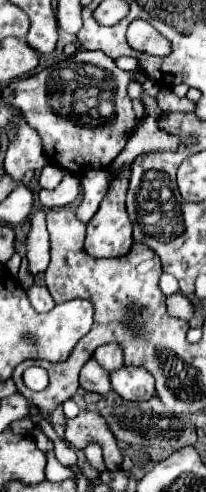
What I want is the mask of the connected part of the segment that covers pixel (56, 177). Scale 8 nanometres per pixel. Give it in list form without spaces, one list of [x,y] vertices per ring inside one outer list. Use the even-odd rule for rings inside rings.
[[[48,163],[48,165],[40,171],[40,185],[42,185],[42,189],[48,189],[48,191],[56,189],[64,175],[66,175],[66,171],[62,171],[62,167],[58,167],[58,165],[54,165],[54,163]]]

